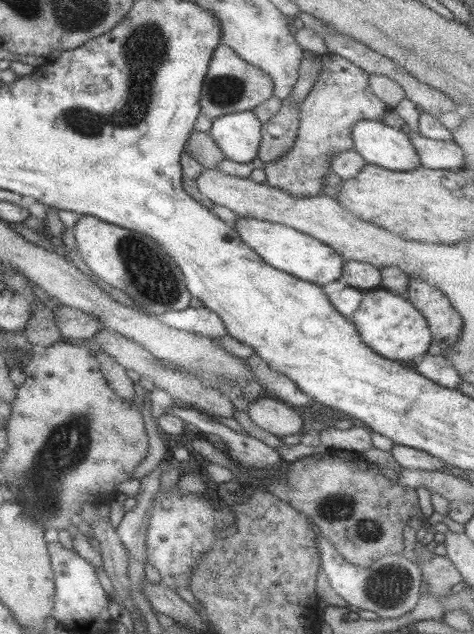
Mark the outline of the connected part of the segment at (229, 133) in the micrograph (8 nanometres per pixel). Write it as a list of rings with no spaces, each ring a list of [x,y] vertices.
[[[252,110],[237,111],[217,117],[209,133],[227,159],[246,164],[258,157],[262,125]]]

